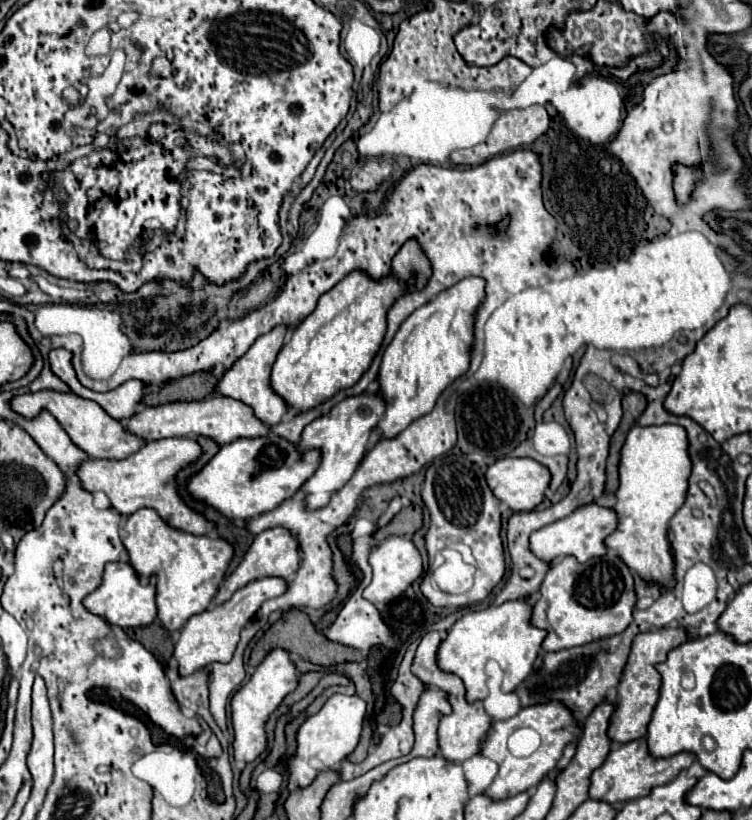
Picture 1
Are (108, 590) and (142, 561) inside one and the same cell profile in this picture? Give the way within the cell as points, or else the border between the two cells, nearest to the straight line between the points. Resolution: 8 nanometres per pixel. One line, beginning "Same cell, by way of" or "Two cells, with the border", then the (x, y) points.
Two cells, with the border (129, 562), (133, 565), (134, 570), (137, 571), (141, 583), (147, 584), (150, 578), (155, 577), (157, 621)

